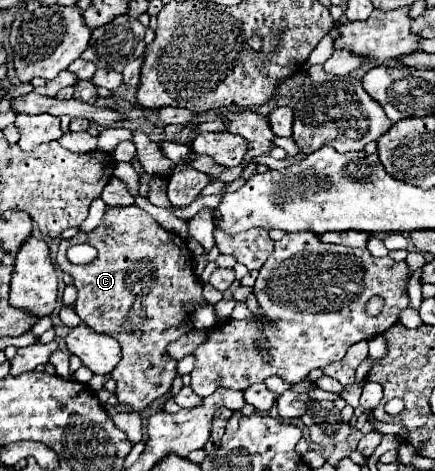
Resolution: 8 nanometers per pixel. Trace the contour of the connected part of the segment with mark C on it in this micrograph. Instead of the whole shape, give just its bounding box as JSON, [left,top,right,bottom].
[57,206,205,412]

